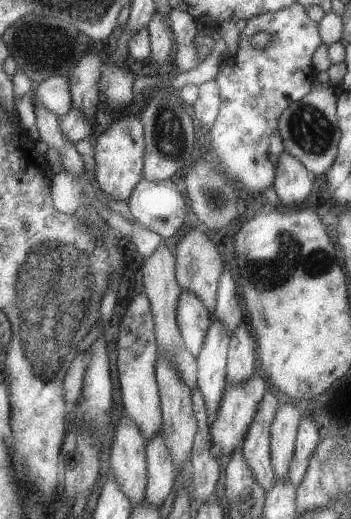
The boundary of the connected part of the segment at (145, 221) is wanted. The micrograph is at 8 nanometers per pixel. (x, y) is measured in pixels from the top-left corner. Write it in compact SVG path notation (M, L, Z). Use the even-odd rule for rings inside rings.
M142 179L135 184L126 202L132 218L154 231L164 241L173 236L183 224L183 194L175 179L156 182Z

